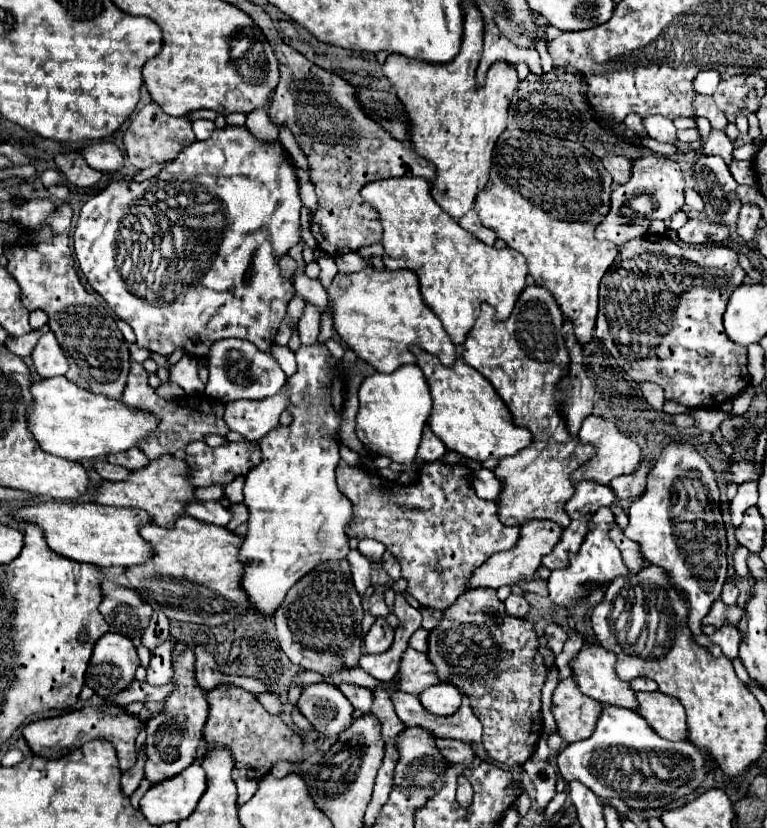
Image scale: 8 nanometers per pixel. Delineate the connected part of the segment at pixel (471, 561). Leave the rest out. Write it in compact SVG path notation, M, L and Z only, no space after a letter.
M343 460L337 466L337 486L351 500L353 506L353 518L347 526L347 534L351 538L373 538L385 544L385 548L401 564L401 574L407 580L407 592L417 598L421 606L447 610L447 606L451 606L457 596L465 592L465 582L471 578L477 566L481 566L491 554L499 550L509 550L519 540L519 526L503 526L497 514L491 514L491 502L481 500L471 488L467 478L469 472L471 470L463 464L445 466L441 462L429 462L419 470L417 478L409 486L390 481L387 482L388 486L383 485L384 488L381 488L379 478L371 476L371 472L365 472L365 468L349 466Z

